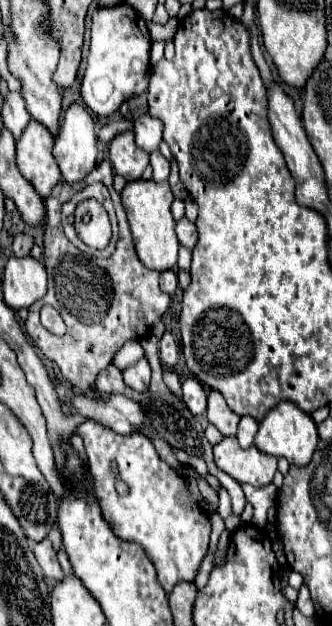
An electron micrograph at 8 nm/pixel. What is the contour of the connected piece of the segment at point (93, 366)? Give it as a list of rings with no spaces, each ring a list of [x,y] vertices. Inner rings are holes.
[[[102,161],[94,167],[94,171],[86,177],[86,181],[102,181],[112,195],[118,223],[124,227],[122,251],[114,251],[110,259],[98,259],[88,253],[82,253],[72,243],[68,243],[62,223],[60,223],[60,205],[64,205],[76,191],[84,189],[86,183],[60,183],[54,187],[52,195],[46,199],[48,223],[44,229],[44,265],[48,271],[48,293],[38,303],[28,309],[26,333],[32,337],[34,345],[58,365],[62,375],[78,389],[90,391],[94,381],[102,369],[112,363],[112,357],[122,349],[122,345],[130,339],[144,339],[152,331],[152,327],[164,317],[170,307],[170,297],[158,285],[158,273],[148,271],[136,257],[132,235],[126,223],[126,213],[120,205],[120,195],[112,187],[112,167],[108,161]],[[48,303],[58,309],[62,319],[66,321],[66,335],[54,337],[40,325],[40,307]]]

